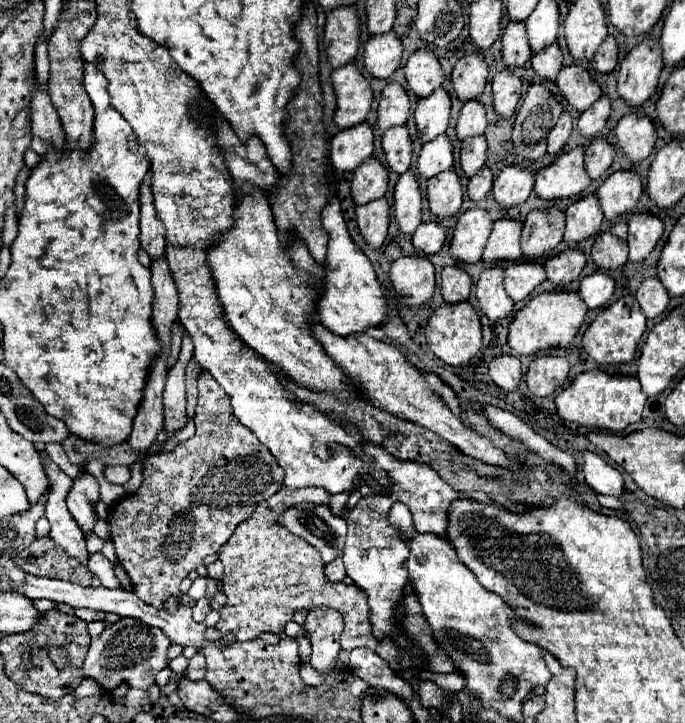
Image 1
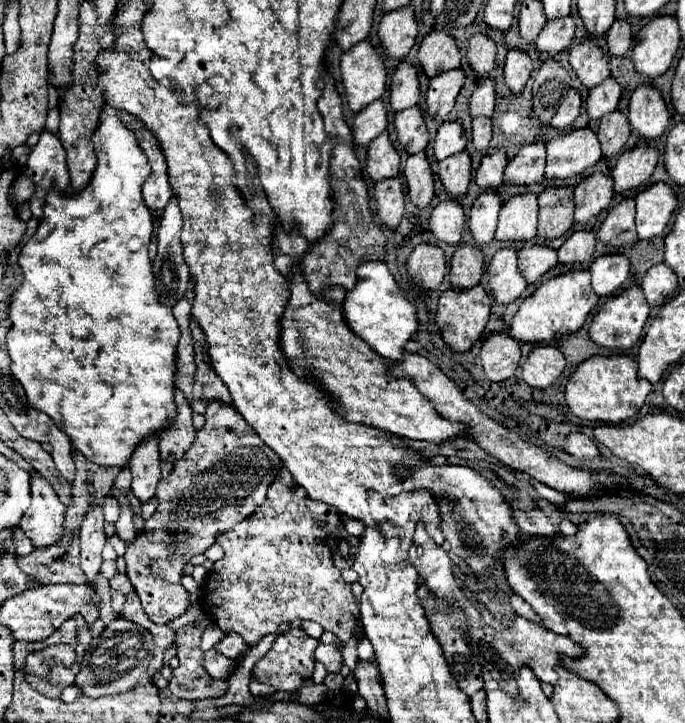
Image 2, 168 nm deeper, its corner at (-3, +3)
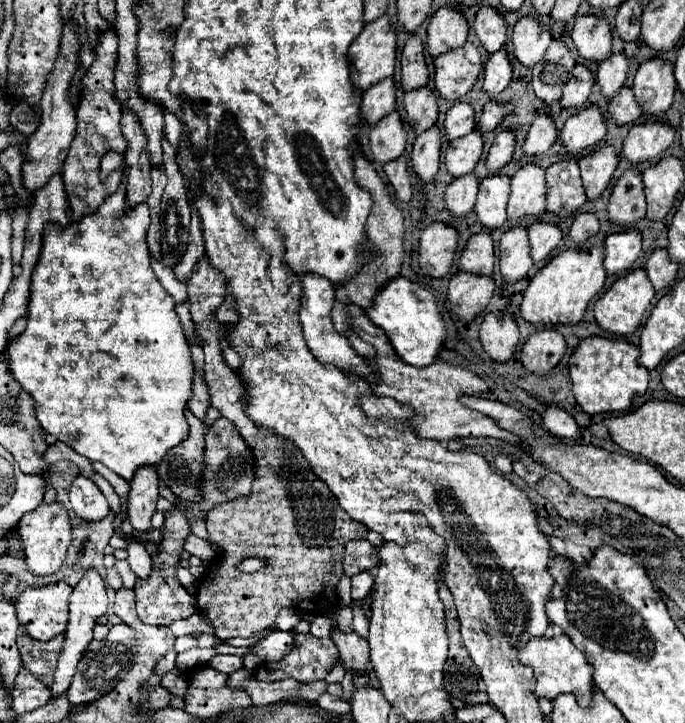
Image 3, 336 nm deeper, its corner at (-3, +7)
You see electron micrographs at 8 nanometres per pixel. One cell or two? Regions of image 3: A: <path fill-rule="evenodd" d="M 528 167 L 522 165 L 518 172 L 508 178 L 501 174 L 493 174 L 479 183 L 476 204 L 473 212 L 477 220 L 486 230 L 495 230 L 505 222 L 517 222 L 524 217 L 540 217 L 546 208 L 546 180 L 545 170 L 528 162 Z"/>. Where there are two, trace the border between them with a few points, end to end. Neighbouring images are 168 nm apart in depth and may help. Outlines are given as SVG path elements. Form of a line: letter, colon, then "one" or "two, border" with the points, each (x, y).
A: two, border (511, 178), (506, 204), (507, 221)

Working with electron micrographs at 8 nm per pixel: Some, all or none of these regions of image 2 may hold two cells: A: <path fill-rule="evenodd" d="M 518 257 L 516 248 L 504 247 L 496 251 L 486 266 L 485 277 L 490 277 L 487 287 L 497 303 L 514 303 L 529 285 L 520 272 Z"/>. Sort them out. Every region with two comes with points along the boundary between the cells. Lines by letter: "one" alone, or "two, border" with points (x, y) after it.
A: one

